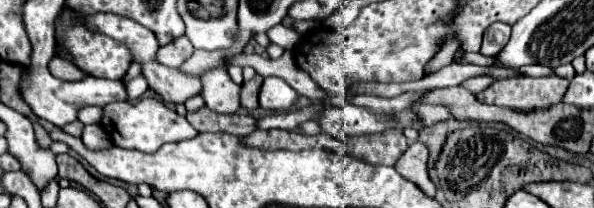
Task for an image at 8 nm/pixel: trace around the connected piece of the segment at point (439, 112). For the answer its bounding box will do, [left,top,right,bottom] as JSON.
[414,105,450,125]

